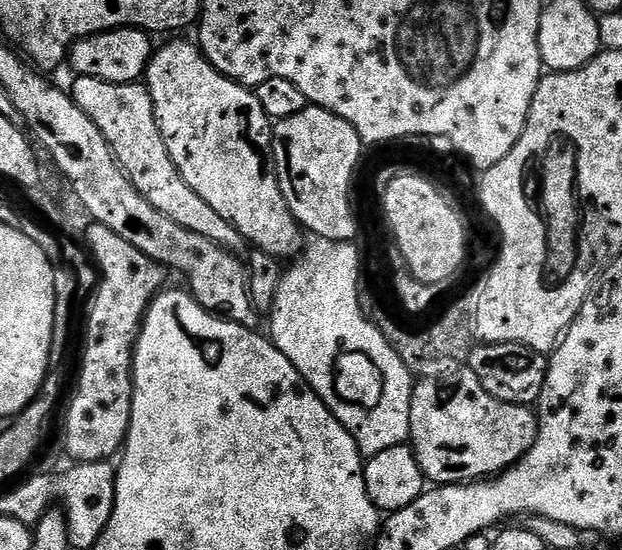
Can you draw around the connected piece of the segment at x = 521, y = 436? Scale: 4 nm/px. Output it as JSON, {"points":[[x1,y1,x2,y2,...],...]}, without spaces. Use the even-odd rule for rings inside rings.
{"points":[[467,365,462,366,462,371,455,372,450,379,425,379,422,383,420,380,413,388,413,396,411,397,411,433,409,434,409,443,413,449,413,456,419,461,419,469,425,474,426,480,428,480,430,484,448,485,450,483,471,483,495,475,500,475,502,471,506,471,509,467,514,467,515,464,532,449,536,436,537,416,534,408,520,403,500,403,498,399,491,397,491,393,487,393,487,389,483,389,483,385,479,385,479,377,475,377,475,373]]}

